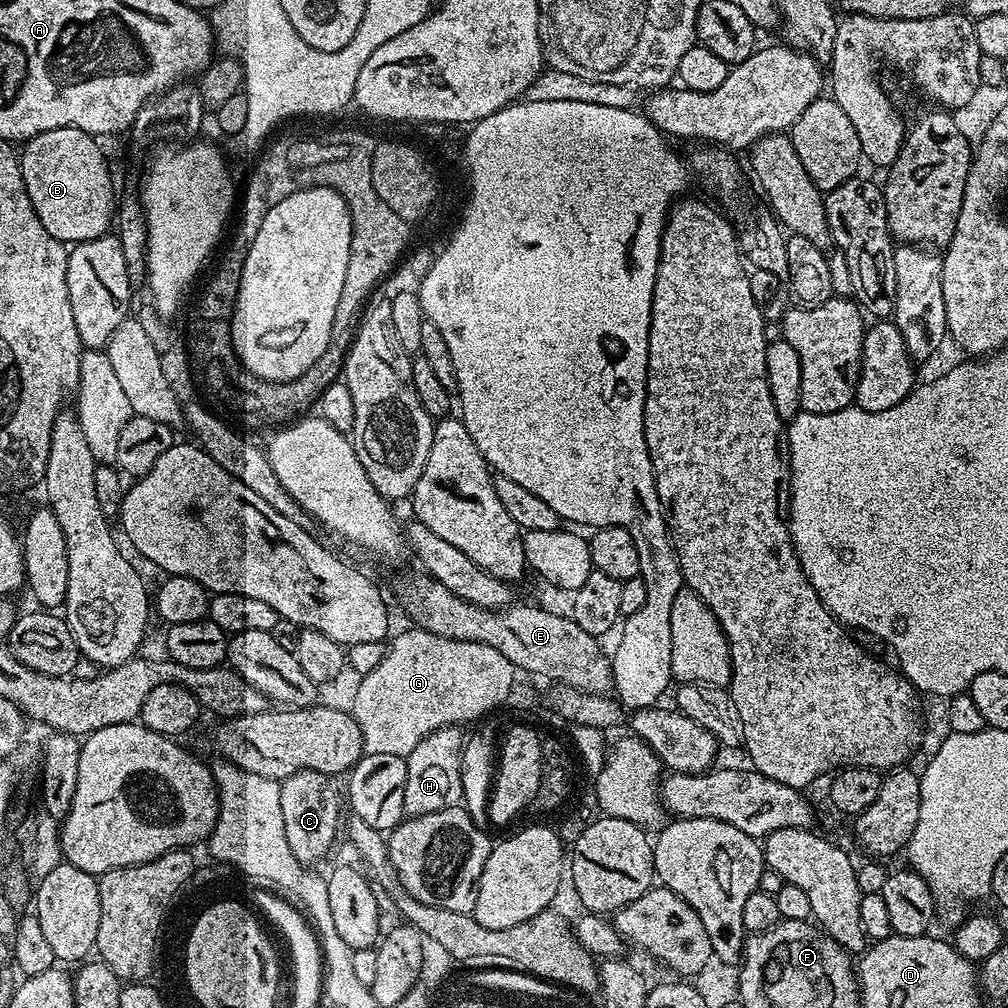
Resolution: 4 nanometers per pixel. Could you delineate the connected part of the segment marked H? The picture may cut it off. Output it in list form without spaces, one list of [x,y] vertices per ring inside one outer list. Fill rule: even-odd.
[[[446,727],[434,730],[428,737],[422,740],[418,746],[406,757],[406,798],[404,799],[404,815],[421,816],[422,814],[434,814],[438,810],[455,808],[463,801],[462,774],[460,773],[460,754],[465,744],[465,733],[460,733],[459,727]]]

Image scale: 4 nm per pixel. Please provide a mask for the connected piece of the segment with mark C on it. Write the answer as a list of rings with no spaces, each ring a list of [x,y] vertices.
[[[298,770],[292,775],[288,775],[284,780],[280,782],[280,807],[282,809],[282,819],[284,819],[284,830],[286,832],[286,841],[290,845],[290,850],[292,850],[292,854],[296,856],[296,858],[305,866],[313,865],[312,862],[318,861],[330,848],[330,846],[334,842],[334,838],[336,836],[336,830],[338,828],[338,824],[342,822],[342,816],[340,820],[340,804],[342,808],[342,802],[338,800],[338,794],[333,786],[335,784],[333,779],[329,776],[322,774],[320,771],[316,770]]]

